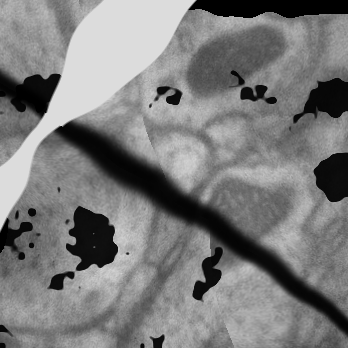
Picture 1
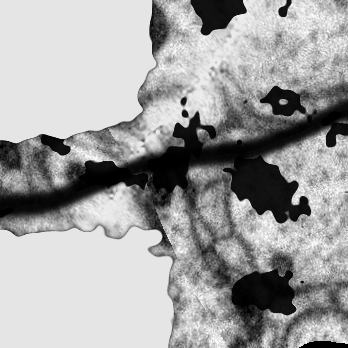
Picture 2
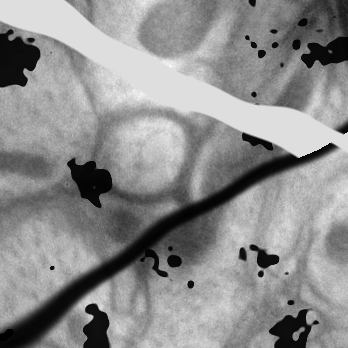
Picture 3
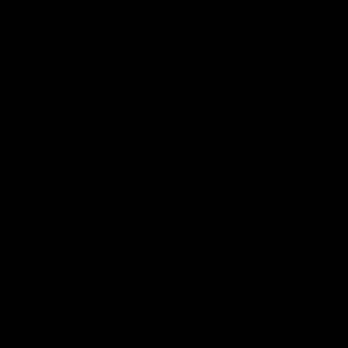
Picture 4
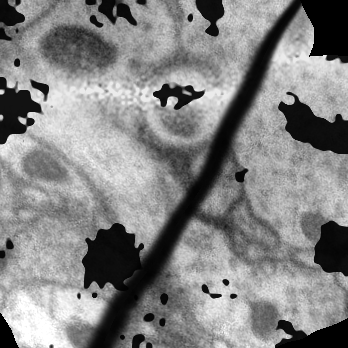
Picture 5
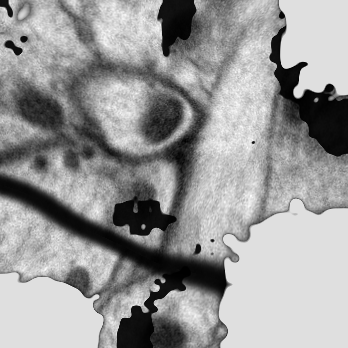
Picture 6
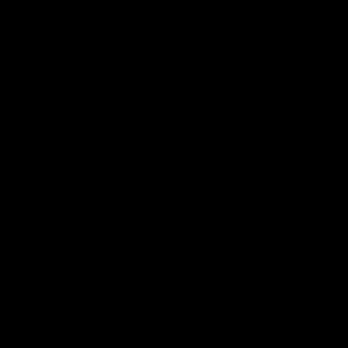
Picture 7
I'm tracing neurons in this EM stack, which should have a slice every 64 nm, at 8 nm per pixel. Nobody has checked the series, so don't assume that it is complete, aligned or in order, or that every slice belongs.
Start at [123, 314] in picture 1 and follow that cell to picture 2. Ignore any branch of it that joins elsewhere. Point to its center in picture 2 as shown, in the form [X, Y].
[231, 250]

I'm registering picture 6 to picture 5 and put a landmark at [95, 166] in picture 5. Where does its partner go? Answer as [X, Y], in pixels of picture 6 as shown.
[254, 126]

